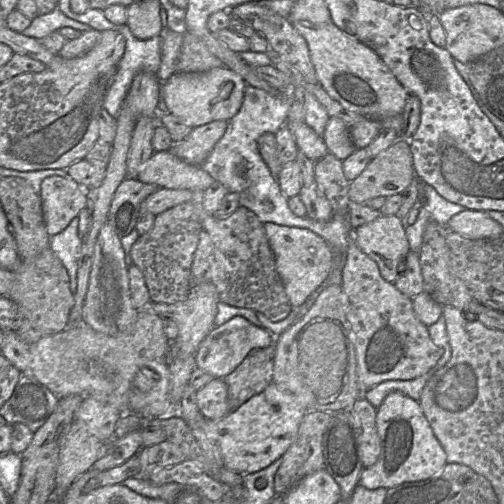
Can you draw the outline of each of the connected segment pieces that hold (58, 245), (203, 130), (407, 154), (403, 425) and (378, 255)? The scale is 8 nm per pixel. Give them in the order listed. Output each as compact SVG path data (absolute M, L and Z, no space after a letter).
M75 217L69 225L60 233L50 237L49 247L60 259L66 268L70 279L70 290L76 292L75 275L73 267L76 266L74 260L80 257L82 238L78 235L79 218Z
M220 120L192 128L190 134L174 143L170 151L190 165L201 166L226 129L227 121Z
M397 139L390 147L372 158L366 168L349 182L350 203L360 205L372 198L401 194L415 178L410 143L405 139Z
M395 391L377 409L376 427L381 442L377 462L364 468L358 485L367 489L392 488L405 482L429 479L447 464L447 455L426 419L419 401Z
M380 215L354 229L353 241L375 261L385 281L396 281L397 266L410 251L404 221L396 215Z

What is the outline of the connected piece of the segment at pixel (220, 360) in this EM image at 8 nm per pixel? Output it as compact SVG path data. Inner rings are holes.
M234 317L225 324L214 327L201 342L195 354L195 369L223 379L233 372L252 350L266 348L270 344L272 335L266 329L257 327L242 317Z

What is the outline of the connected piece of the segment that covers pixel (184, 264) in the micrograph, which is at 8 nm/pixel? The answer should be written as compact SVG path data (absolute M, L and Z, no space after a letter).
M191 191L193 197L190 202L178 204L156 215L150 231L140 236L130 249L133 264L143 274L150 301L174 304L184 300L193 285L210 282L215 285L219 301L222 303L260 312L271 322L285 319L291 312L292 306L276 270L275 257L263 223L255 213L243 206L239 206L225 219L218 219L204 209L204 191Z

